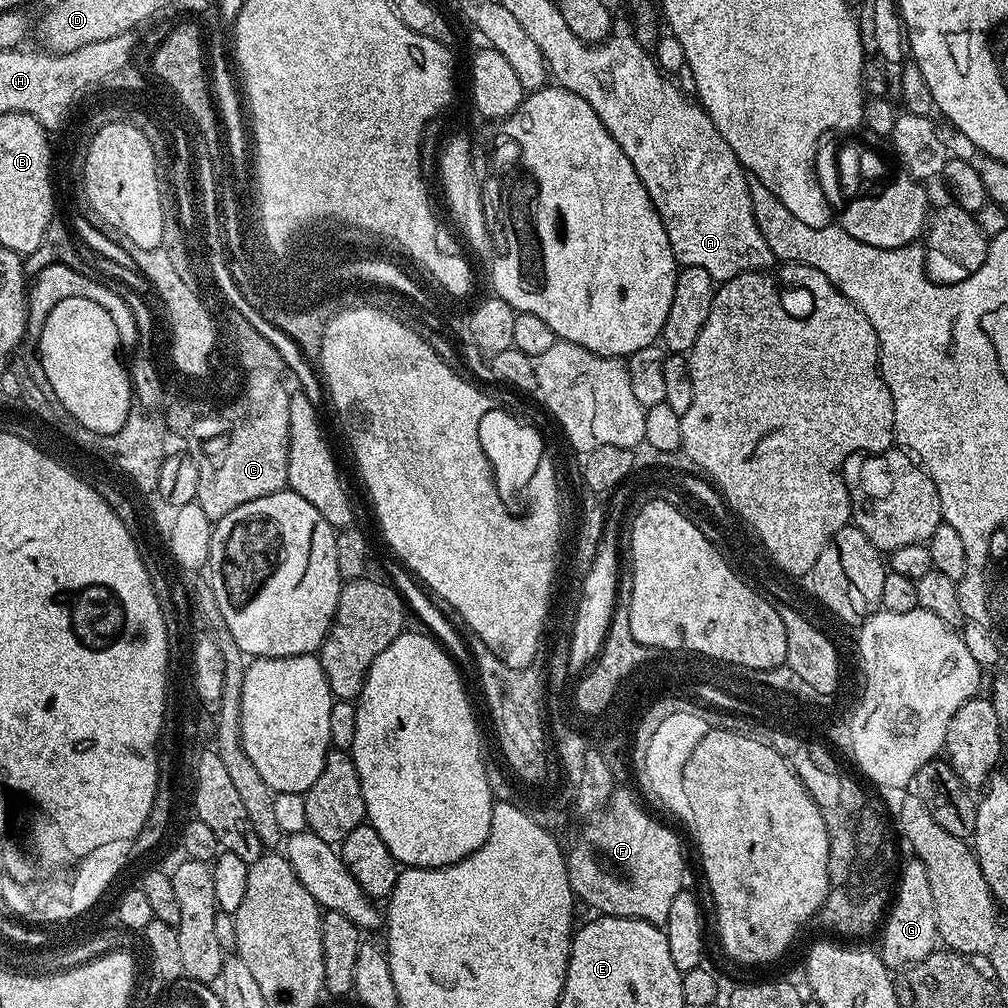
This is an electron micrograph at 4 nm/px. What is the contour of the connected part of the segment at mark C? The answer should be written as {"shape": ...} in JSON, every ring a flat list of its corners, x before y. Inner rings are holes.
{"shape":[[260,372,260,376,252,376,248,380,248,396,244,396,244,420,240,420,240,428,236,428,236,440,232,440,232,448,228,448,228,456,220,460,220,464,204,464,204,476,198,476,196,485,198,494,195,503,202,506,206,518,218,521,226,518,230,510,238,510,238,506,246,506,246,502,254,502,254,498,266,498,266,494,285,491,288,483,288,439,290,438,290,398,288,384,283,379,272,380,268,372]]}

